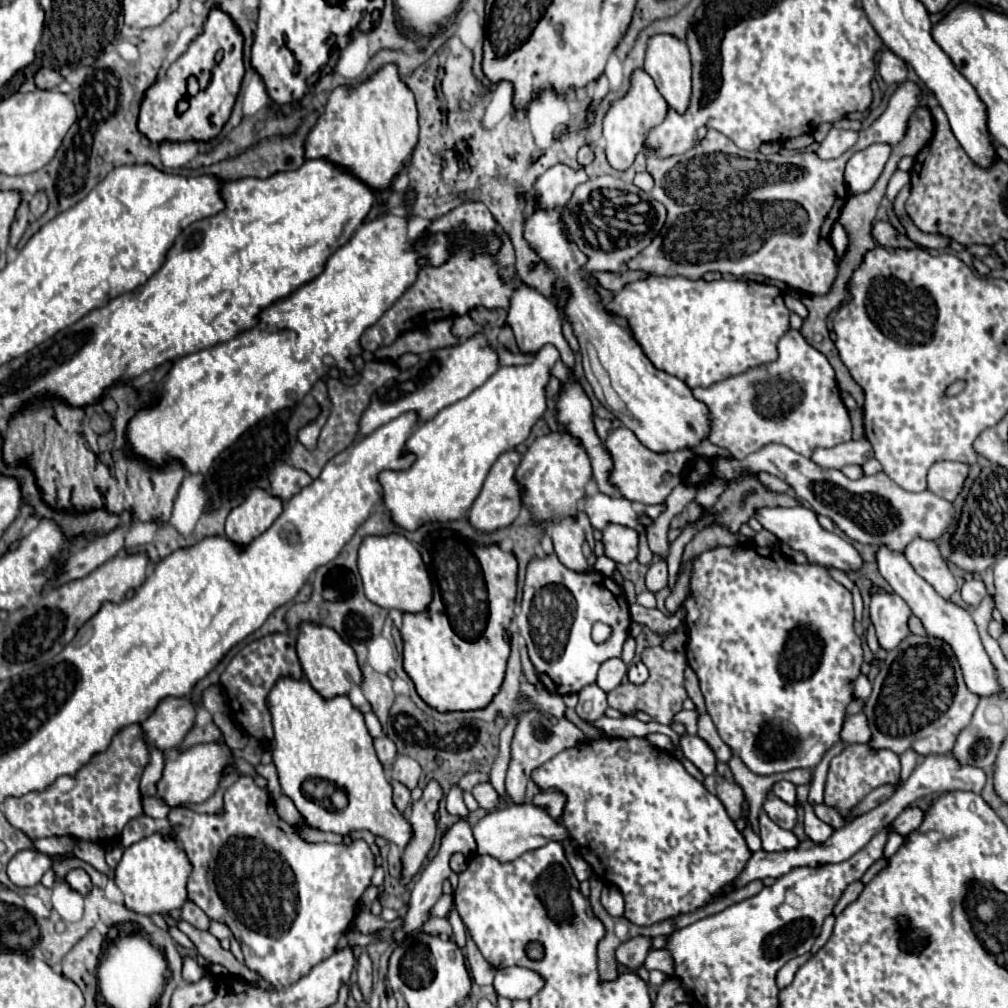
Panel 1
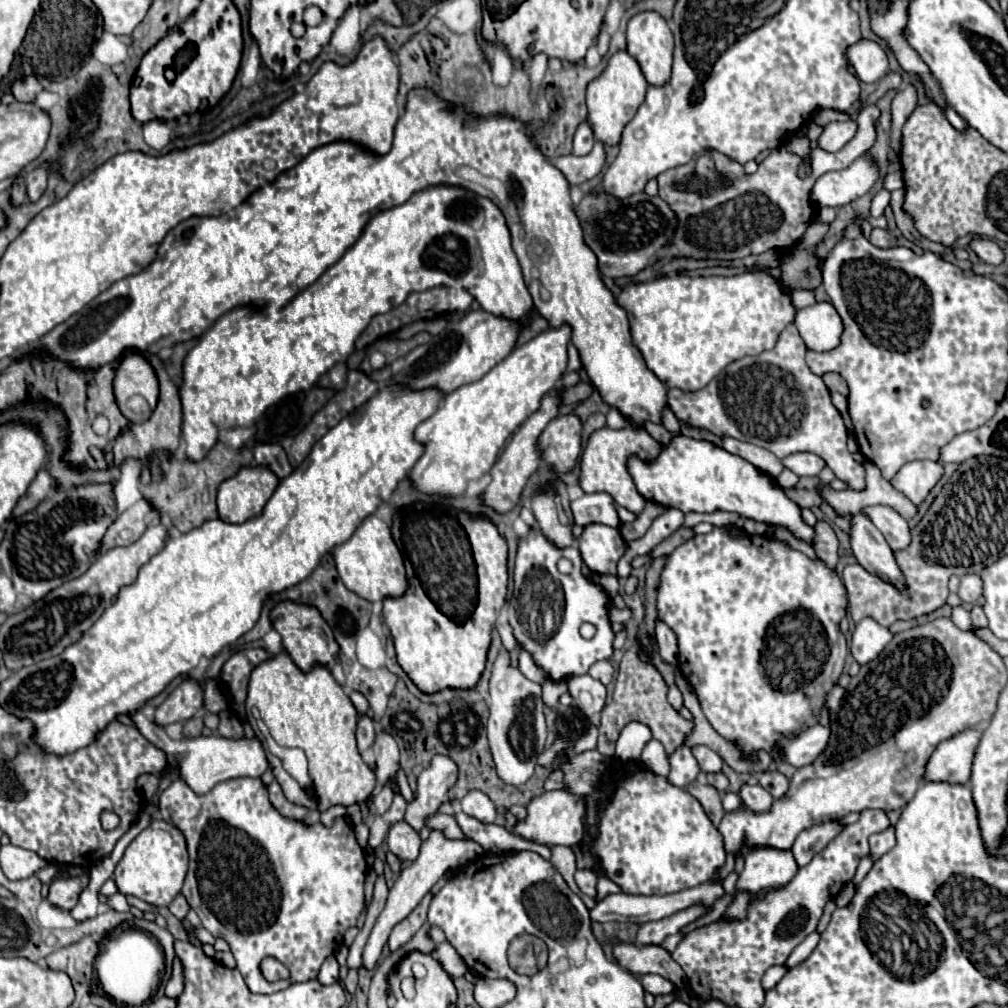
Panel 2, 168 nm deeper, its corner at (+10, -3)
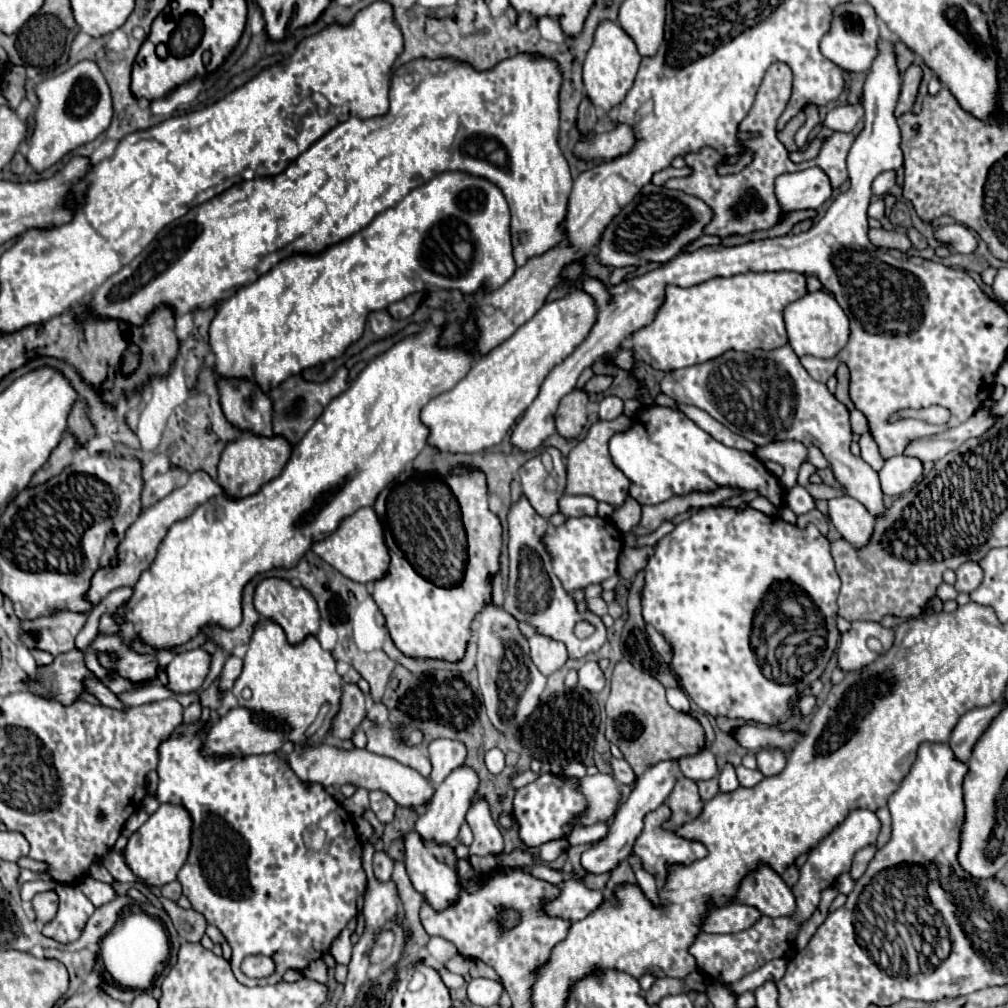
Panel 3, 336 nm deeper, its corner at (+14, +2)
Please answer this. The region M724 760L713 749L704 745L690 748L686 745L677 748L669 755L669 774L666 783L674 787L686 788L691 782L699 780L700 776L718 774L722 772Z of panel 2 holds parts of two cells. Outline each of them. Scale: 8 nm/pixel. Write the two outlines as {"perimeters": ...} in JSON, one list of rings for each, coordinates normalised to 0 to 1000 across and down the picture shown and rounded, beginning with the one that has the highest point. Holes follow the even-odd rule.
{"perimeters":[[[[678,739],[672,742],[671,746],[664,749],[664,768],[661,777],[668,778],[669,781],[681,782],[686,776],[693,774],[695,767],[692,762],[691,753],[688,753],[687,742]]],[[[691,739],[687,742],[686,747],[688,747],[688,753],[691,753],[695,769],[700,770],[716,766],[718,754],[707,743],[702,740]]]]}

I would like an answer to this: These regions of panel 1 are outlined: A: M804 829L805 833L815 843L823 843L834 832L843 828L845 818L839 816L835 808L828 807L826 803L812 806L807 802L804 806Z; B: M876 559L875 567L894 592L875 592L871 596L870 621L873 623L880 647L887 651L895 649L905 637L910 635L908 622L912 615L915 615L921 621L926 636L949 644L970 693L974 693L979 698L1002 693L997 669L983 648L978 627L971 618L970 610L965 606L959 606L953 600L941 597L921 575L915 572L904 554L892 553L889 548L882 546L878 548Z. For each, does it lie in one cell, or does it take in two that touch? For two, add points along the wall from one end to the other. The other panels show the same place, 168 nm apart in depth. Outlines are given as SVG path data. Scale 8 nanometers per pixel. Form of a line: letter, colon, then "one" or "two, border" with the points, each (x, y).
A: two, border (814, 806), (814, 814), (834, 829)
B: two, border (894, 593), (904, 601), (912, 614)

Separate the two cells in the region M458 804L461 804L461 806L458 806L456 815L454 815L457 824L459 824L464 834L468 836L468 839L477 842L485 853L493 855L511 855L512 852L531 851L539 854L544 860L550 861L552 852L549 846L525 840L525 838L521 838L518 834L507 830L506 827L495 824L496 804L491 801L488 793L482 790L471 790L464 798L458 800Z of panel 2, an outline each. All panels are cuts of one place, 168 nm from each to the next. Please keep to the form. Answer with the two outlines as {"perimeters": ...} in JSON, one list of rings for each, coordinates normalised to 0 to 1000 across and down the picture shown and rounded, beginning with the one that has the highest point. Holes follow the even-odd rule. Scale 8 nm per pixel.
{"perimeters":[[[[467,784],[460,792],[454,794],[454,804],[463,810],[475,813],[479,817],[488,817],[492,813],[492,798],[487,795],[484,787],[478,784]]],[[[453,804],[450,812],[464,832],[473,835],[483,847],[507,848],[508,845],[527,844],[535,847],[540,853],[546,854],[548,845],[545,839],[521,833],[514,827],[503,823],[502,820],[491,816],[479,817],[456,804]]]]}

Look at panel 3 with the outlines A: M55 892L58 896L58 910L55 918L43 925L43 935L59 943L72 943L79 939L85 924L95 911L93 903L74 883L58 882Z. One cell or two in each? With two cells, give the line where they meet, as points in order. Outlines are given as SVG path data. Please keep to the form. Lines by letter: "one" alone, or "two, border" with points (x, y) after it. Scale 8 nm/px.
A: one

